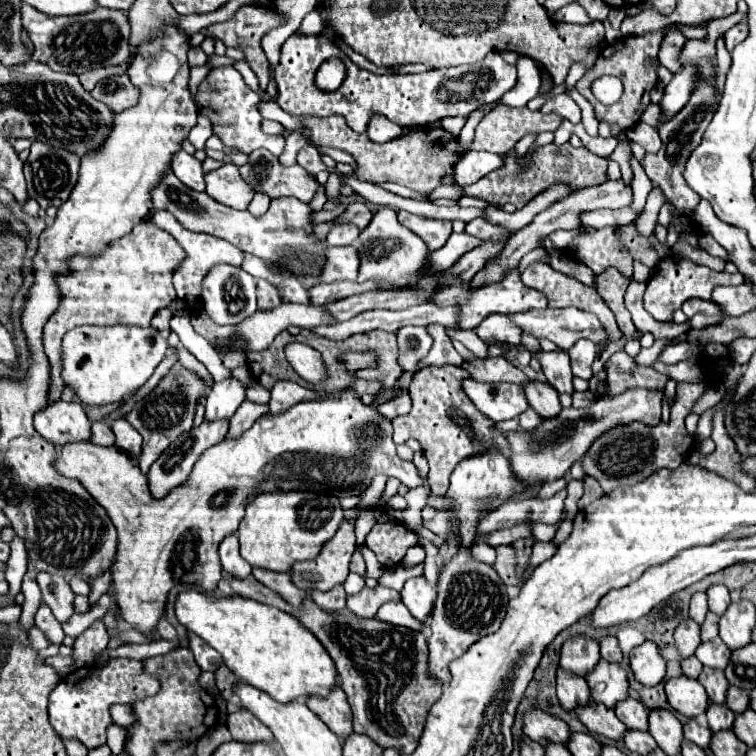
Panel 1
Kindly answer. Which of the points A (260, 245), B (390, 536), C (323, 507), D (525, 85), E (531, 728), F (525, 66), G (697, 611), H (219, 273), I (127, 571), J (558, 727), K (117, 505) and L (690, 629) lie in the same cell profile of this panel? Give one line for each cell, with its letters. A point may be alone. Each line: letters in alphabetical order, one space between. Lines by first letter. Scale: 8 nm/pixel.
A
B
C
D F
E J
G
H
I K
L

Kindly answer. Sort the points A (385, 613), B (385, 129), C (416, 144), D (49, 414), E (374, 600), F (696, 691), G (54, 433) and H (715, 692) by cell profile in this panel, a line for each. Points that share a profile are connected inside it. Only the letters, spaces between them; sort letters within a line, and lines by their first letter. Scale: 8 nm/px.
A
B
C
D G
E
F
H

